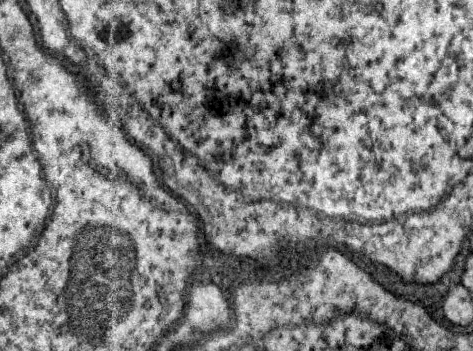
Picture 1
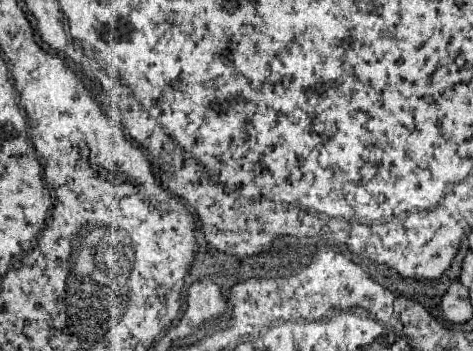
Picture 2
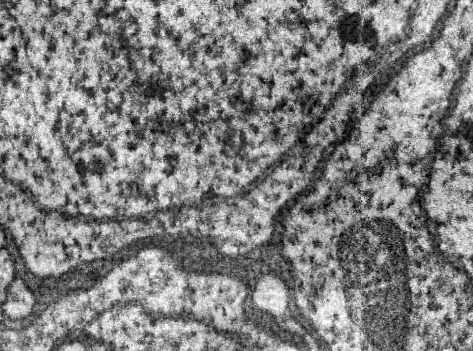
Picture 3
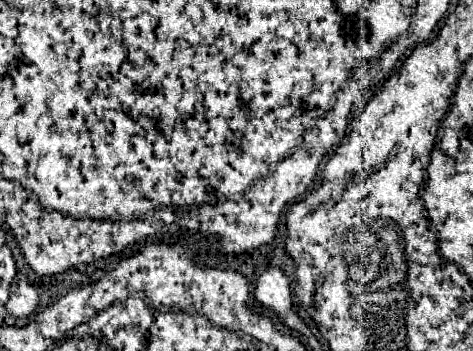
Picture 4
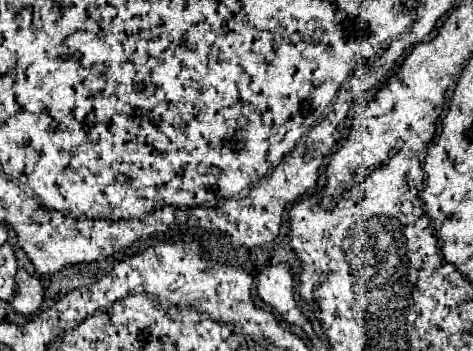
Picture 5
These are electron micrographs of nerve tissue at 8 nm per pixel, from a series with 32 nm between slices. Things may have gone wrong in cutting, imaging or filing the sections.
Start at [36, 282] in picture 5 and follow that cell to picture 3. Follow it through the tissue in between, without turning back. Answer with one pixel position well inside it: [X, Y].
[19, 303]

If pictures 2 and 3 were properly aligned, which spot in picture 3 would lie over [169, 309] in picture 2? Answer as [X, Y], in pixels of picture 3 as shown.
[303, 309]

